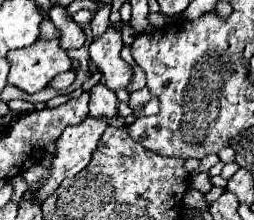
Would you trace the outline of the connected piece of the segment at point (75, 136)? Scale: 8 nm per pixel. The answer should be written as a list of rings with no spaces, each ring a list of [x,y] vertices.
[[[89,114],[81,124],[65,128],[65,132],[59,136],[59,140],[57,140],[57,152],[55,152],[53,168],[51,168],[51,170],[45,170],[43,166],[37,164],[37,166],[31,166],[29,170],[23,172],[27,184],[43,182],[43,186],[41,186],[41,190],[39,190],[41,194],[37,196],[39,202],[45,200],[51,192],[55,192],[55,188],[57,188],[67,176],[77,176],[77,174],[91,162],[91,156],[93,156],[93,152],[95,152],[95,148],[97,148],[97,144],[99,144],[99,138],[103,136],[105,128],[107,128],[107,120],[103,120],[103,118],[95,118],[95,116]]]

